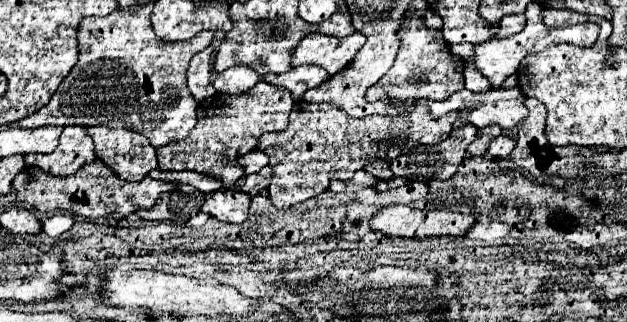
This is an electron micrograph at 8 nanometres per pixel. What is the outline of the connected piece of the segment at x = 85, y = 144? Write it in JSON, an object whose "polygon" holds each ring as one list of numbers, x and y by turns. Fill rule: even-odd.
{"polygon":[[72,125,64,129,56,151,48,155,26,155,24,159,28,167,40,167,50,175,72,175,96,159,94,141,90,141,86,127]]}

